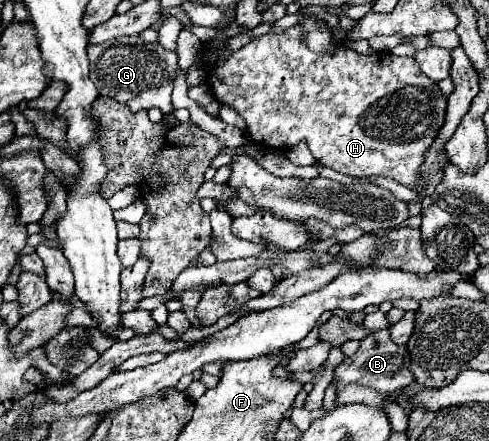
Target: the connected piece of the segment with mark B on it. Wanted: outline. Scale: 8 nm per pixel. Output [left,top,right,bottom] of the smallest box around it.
[335,329,415,395]

